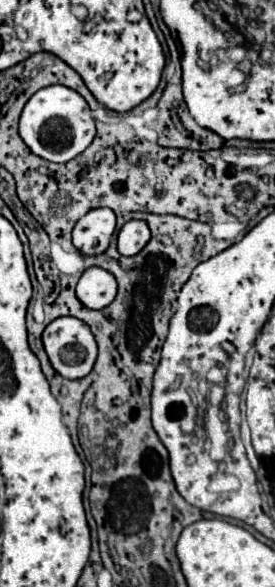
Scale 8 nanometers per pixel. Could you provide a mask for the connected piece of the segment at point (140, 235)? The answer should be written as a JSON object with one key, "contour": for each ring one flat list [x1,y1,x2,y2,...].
{"contour":[[133,219,129,223,123,225,123,229,119,231,119,253,121,255,137,255,149,241,149,227,145,221]]}

